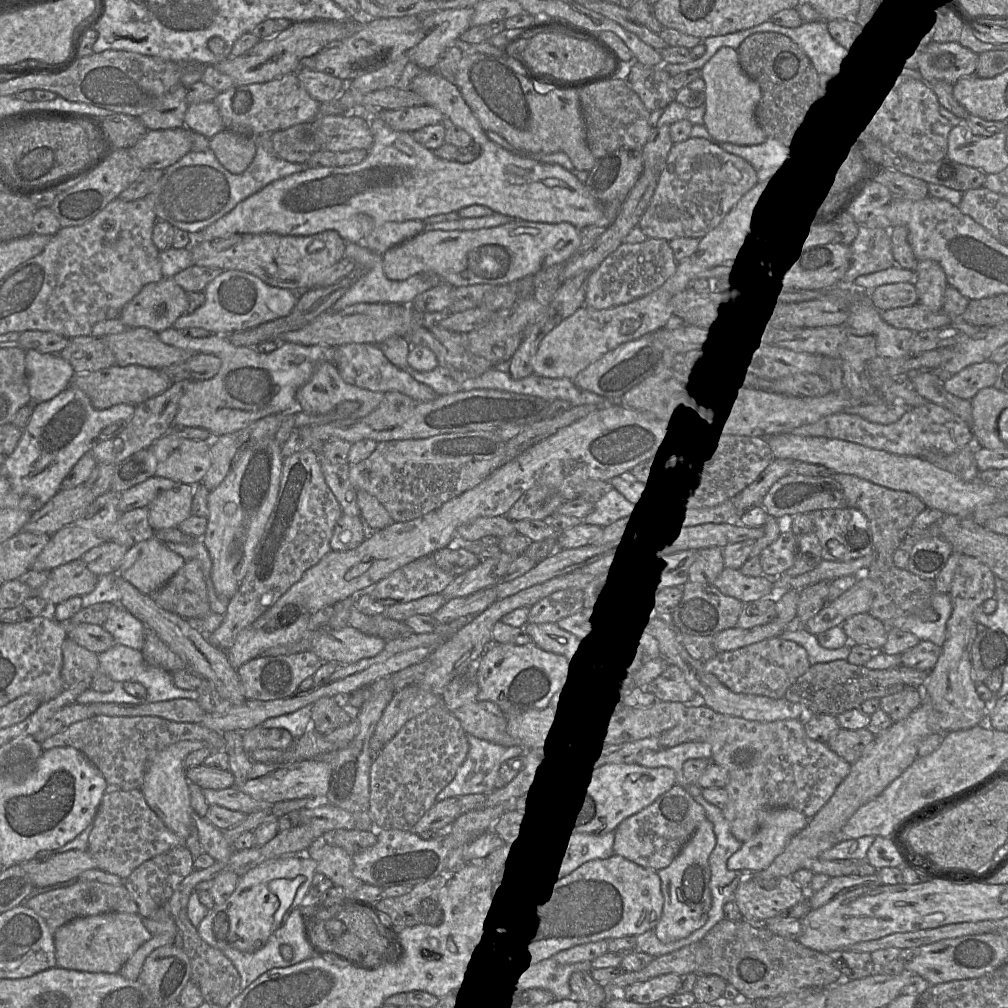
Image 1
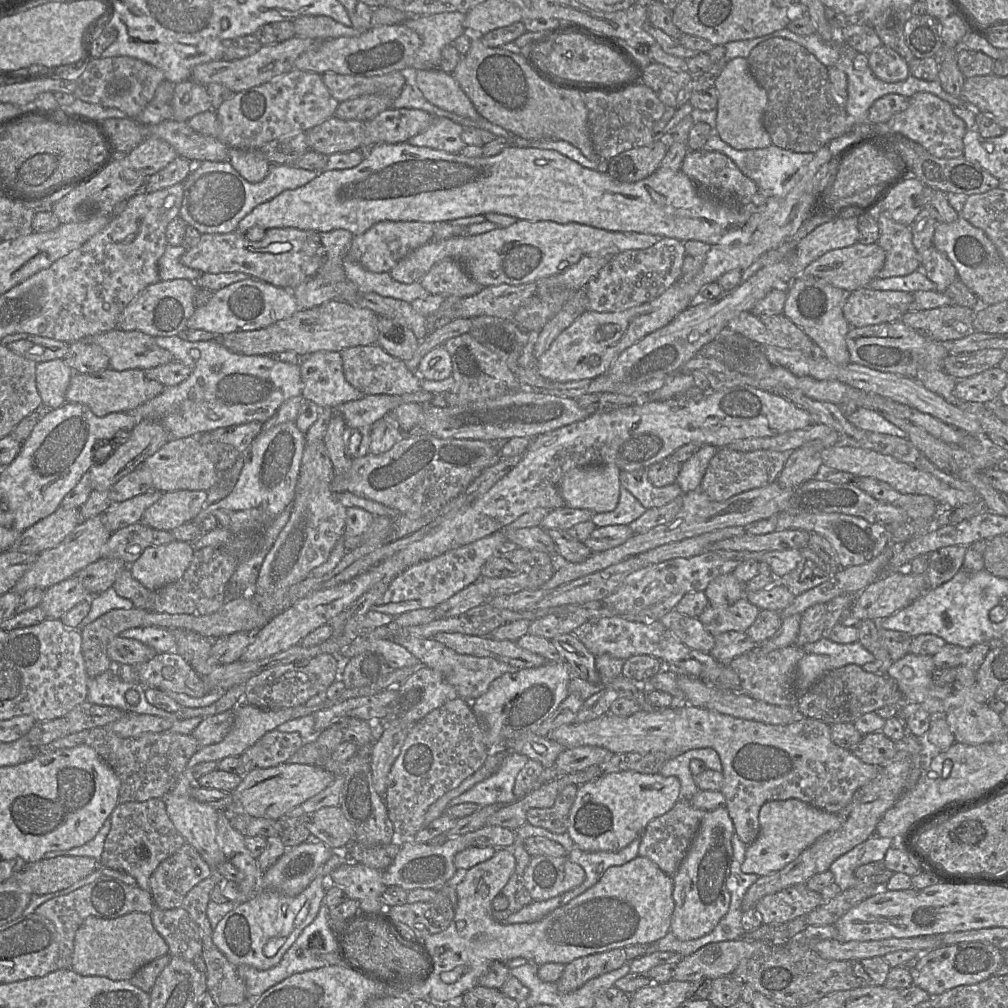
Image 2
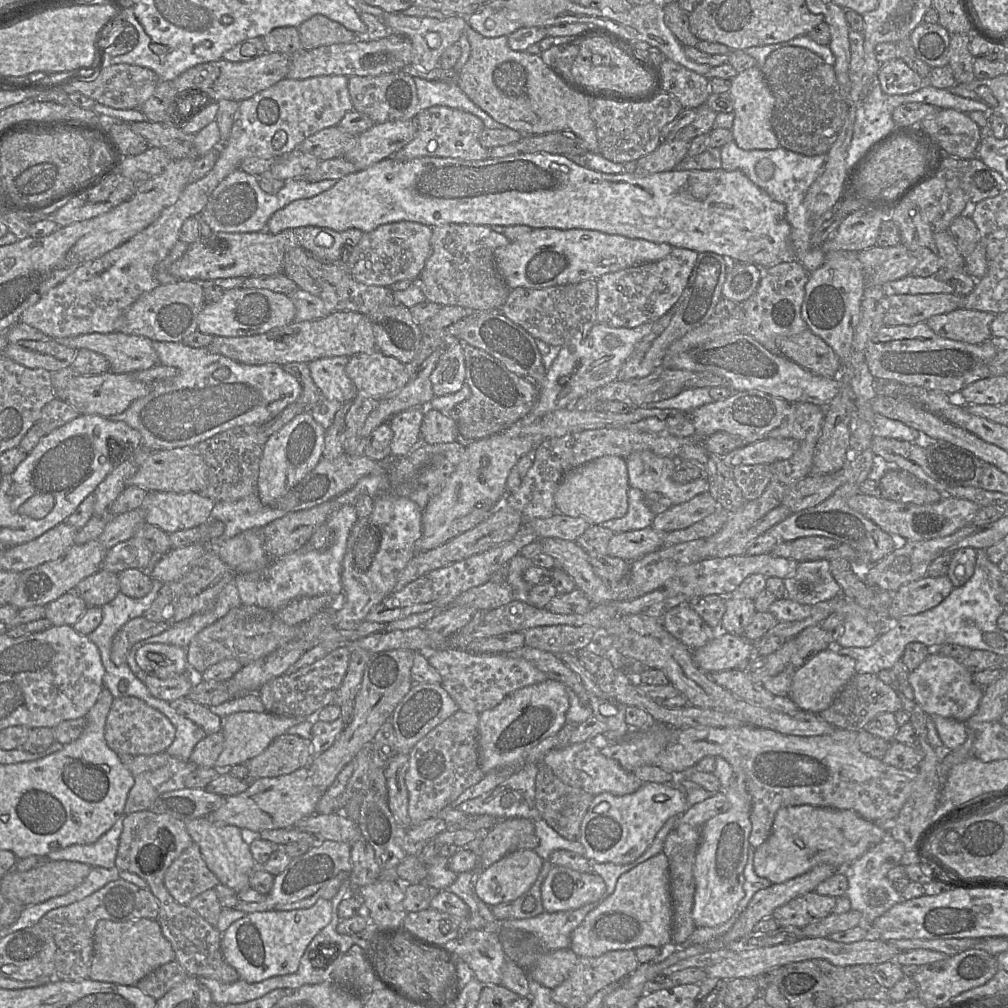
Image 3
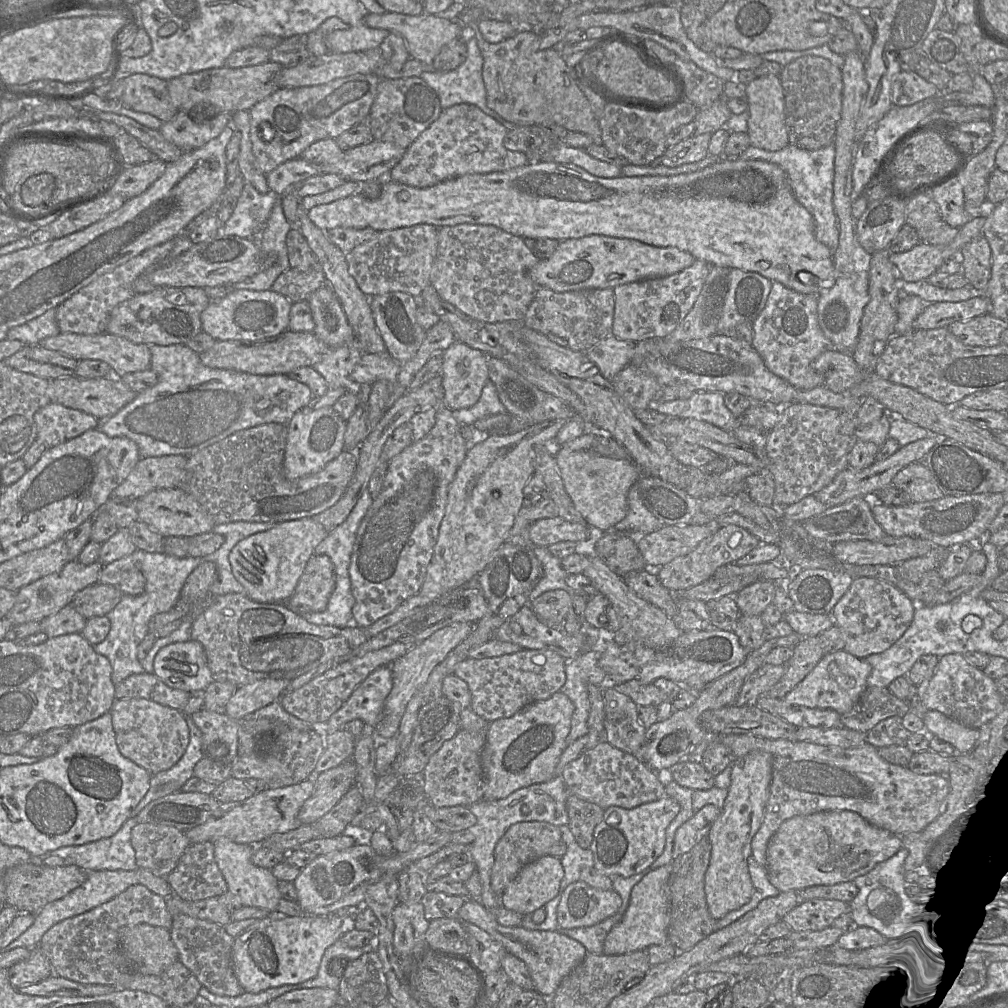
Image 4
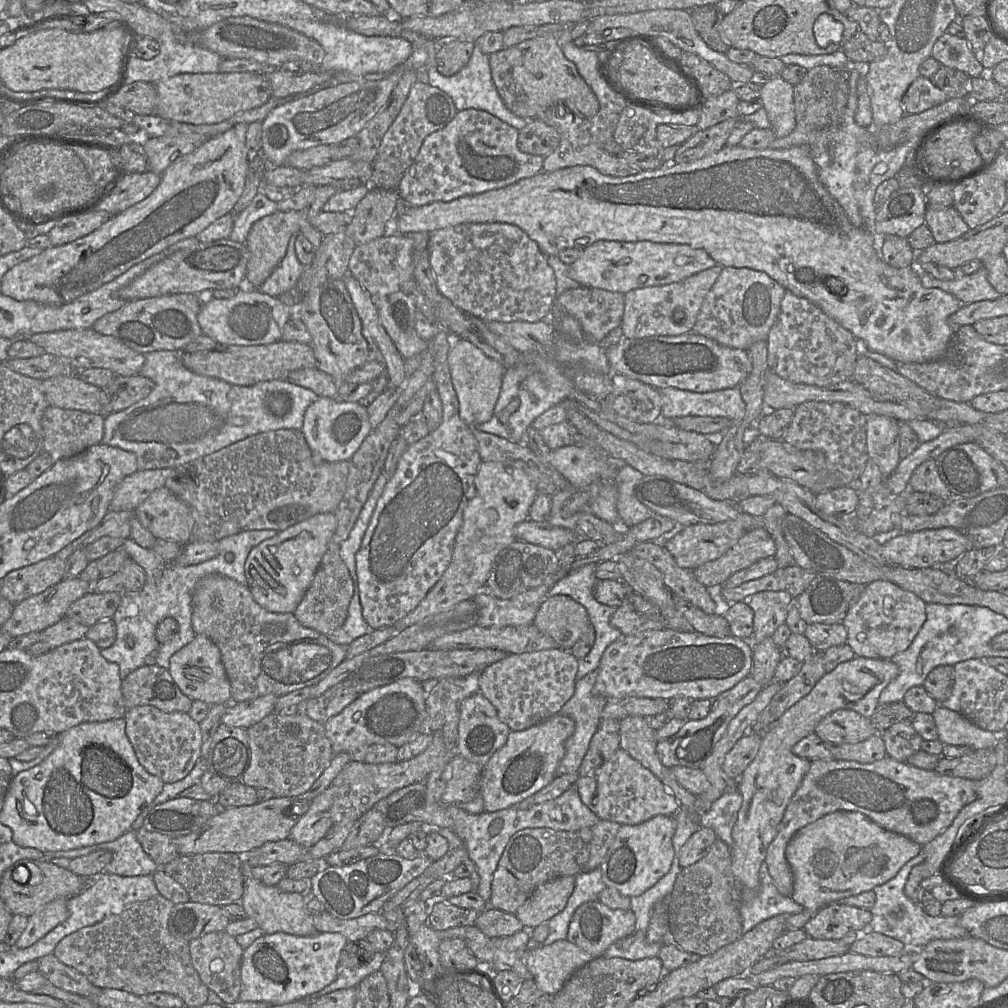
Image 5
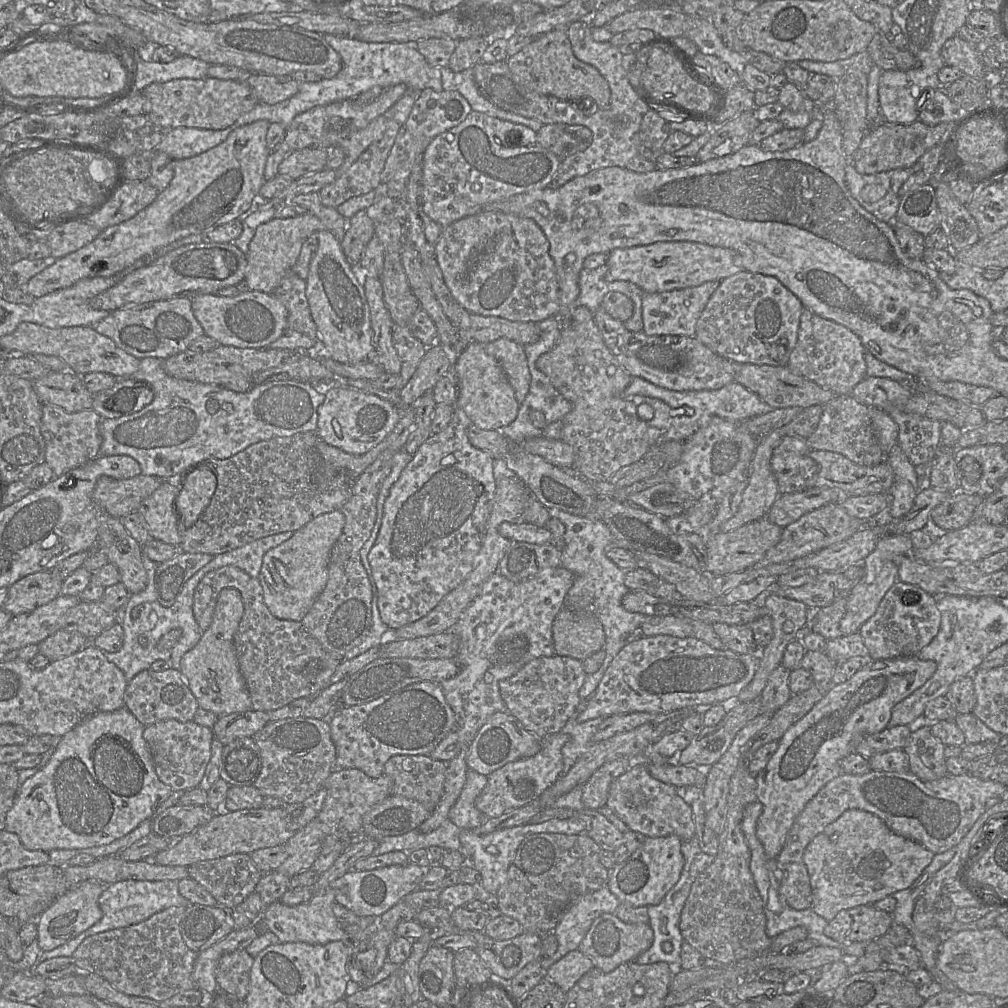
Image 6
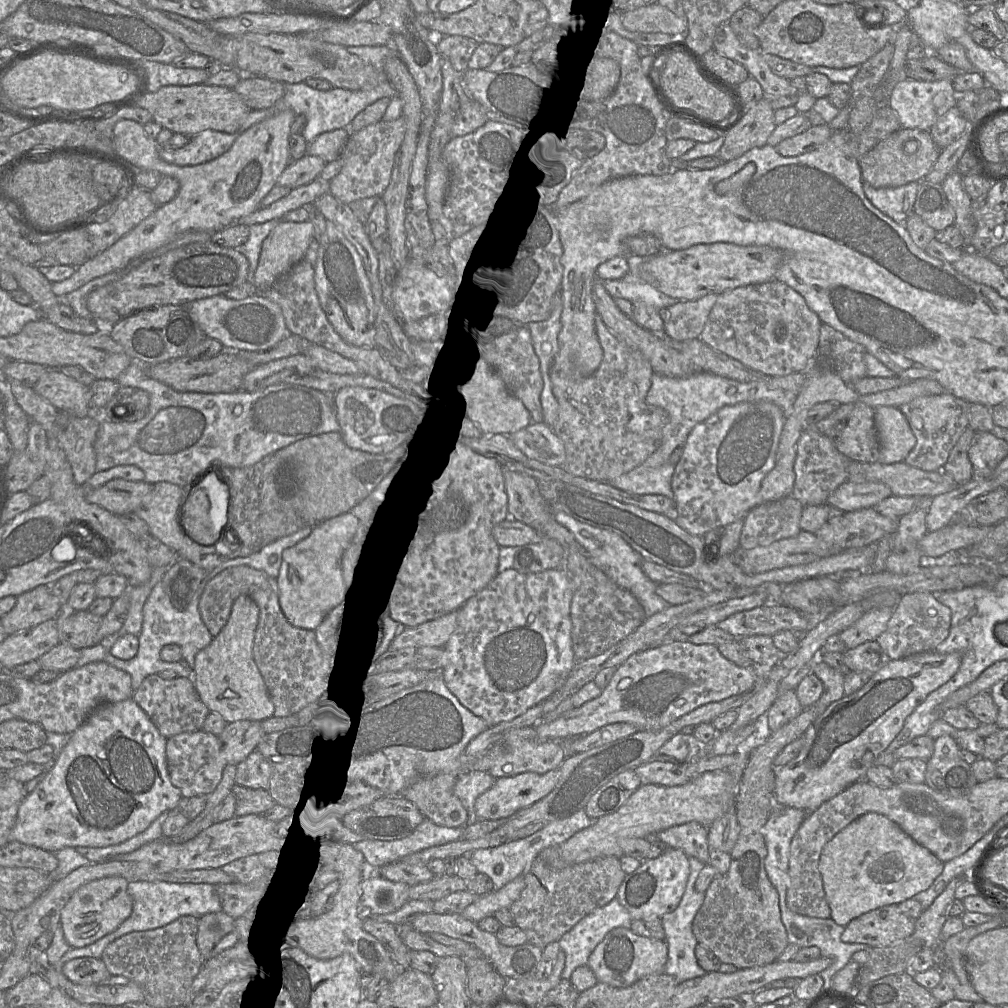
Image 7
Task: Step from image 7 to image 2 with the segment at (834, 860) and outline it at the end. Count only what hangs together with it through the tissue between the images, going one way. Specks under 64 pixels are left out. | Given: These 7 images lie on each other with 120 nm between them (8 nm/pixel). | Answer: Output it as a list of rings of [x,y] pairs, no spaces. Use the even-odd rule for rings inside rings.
[[[799,799],[766,802],[759,810],[760,830],[757,838],[747,845],[745,860],[741,865],[744,873],[760,876],[773,874],[795,860],[806,848],[827,832],[841,825],[838,813],[816,808]]]

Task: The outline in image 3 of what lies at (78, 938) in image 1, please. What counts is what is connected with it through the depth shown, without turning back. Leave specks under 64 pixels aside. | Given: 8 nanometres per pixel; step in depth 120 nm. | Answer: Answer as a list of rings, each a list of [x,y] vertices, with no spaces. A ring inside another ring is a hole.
[[[147,918],[126,922],[100,920],[94,932],[94,956],[89,977],[95,981],[136,986],[152,971],[175,960],[172,945],[162,934],[157,920]]]

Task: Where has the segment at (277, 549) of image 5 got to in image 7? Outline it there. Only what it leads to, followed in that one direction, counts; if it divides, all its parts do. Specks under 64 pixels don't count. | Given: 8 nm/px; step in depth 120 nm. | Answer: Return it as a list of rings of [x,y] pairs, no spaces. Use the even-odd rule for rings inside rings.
[[[353,512],[343,513],[315,525],[305,539],[283,551],[276,581],[280,607],[289,623],[315,630],[325,615],[339,604],[342,599],[341,558],[357,528]]]

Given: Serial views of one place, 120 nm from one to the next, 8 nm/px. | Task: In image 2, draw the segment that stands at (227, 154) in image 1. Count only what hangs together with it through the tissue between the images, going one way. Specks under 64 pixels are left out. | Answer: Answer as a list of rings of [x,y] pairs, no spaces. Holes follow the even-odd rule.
[[[229,148],[227,161],[250,183],[261,182],[269,172],[270,164],[259,149]]]

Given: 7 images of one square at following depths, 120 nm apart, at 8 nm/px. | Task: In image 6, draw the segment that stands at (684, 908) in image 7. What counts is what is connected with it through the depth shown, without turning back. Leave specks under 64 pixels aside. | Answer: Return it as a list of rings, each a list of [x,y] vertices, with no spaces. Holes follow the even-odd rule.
[[[696,839],[682,840],[681,843],[682,843],[681,851],[685,860],[681,877],[659,904],[647,907],[649,914],[648,925],[653,930],[654,939],[651,947],[645,952],[641,953],[634,960],[637,964],[652,964],[657,962],[667,962],[671,966],[675,967],[675,969],[680,969],[680,962],[681,962],[680,952],[683,943],[686,942],[683,939],[679,927],[680,917],[693,884],[693,879],[690,876],[690,867],[695,857],[702,852]]]

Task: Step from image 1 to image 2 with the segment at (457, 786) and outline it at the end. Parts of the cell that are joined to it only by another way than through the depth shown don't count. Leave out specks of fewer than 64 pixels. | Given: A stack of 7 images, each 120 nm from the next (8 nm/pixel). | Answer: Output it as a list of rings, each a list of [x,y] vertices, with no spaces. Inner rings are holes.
[[[499,748],[488,750],[488,756],[500,756],[498,770],[486,780],[451,801],[450,806],[474,803],[480,807],[493,804],[507,805],[518,799],[514,794],[515,780],[529,758],[521,753]]]

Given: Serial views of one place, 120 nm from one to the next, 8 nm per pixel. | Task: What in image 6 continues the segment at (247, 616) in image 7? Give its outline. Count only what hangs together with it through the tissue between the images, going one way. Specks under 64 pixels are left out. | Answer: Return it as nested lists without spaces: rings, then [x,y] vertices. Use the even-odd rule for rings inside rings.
[[[234,588],[221,590],[210,627],[202,632],[198,644],[185,653],[180,662],[179,671],[196,697],[199,707],[212,711],[217,716],[252,709],[250,695],[239,669],[234,645],[234,635],[243,613],[244,605],[240,592]]]

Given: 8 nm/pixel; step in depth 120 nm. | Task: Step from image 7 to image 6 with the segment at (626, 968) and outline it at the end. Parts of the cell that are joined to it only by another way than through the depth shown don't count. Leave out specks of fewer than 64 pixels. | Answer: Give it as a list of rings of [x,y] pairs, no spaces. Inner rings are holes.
[[[605,913],[593,921],[579,950],[591,959],[595,967],[609,973],[623,963],[634,961],[651,947],[653,939],[654,933],[648,924],[626,923],[614,914]]]

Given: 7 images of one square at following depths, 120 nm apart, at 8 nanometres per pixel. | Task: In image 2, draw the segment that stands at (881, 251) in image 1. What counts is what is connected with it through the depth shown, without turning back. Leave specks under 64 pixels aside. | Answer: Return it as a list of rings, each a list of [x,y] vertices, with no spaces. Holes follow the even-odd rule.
[[[880,214],[877,243],[885,251],[885,263],[877,278],[906,276],[921,268],[920,255],[912,240],[909,226]]]

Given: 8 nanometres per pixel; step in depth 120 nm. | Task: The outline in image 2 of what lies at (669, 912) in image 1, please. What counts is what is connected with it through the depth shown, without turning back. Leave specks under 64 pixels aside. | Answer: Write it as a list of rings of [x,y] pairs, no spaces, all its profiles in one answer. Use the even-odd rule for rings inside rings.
[[[725,807],[706,812],[685,858],[672,875],[674,910],[670,932],[680,940],[700,938],[711,932],[728,912],[731,894],[727,882],[733,862],[735,827]]]

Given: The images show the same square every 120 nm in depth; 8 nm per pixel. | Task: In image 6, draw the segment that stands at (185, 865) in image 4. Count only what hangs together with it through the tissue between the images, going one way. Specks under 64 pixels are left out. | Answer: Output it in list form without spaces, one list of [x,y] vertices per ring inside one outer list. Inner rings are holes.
[[[246,853],[199,861],[188,866],[187,869],[188,878],[203,886],[215,898],[218,906],[228,911],[243,903],[253,892],[263,874]]]

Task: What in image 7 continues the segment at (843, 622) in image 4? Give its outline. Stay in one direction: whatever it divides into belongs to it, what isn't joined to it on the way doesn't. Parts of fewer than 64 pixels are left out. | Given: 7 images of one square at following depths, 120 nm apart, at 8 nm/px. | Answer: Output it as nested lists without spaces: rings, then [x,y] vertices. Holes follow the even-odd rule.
[[[905,593],[902,594],[898,605],[893,609],[885,631],[878,636],[876,642],[891,660],[902,659],[934,651],[949,635],[950,626],[950,609],[938,602],[932,593]]]

